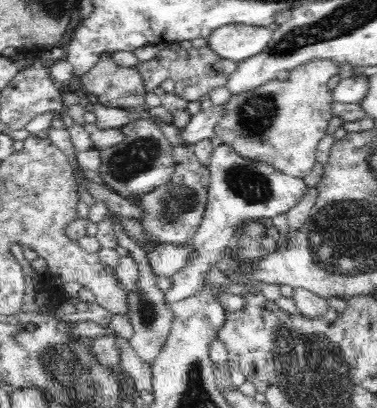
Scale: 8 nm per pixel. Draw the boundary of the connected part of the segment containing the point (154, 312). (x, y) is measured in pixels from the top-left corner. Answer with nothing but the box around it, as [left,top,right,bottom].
[126,255,174,365]

